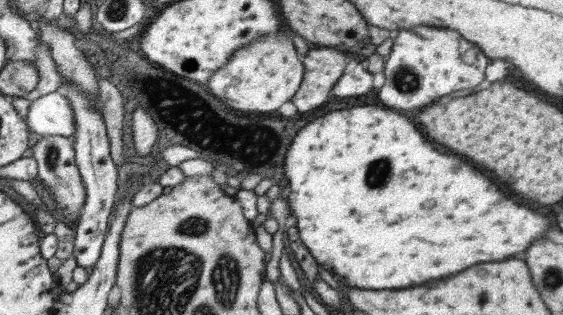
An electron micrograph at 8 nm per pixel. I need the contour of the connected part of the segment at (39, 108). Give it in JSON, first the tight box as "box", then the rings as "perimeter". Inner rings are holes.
{"box":[26,93,74,137],"perimeter":[[[46,93],[29,102],[26,121],[32,137],[44,135],[74,135],[74,114],[68,100],[60,93]]]}

